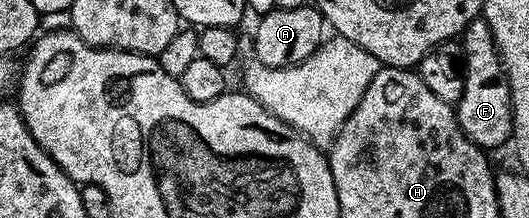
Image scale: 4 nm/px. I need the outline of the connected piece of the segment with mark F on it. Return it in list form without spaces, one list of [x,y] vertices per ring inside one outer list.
[[[483,19],[470,23],[459,38],[461,54],[465,57],[465,86],[463,95],[455,103],[459,127],[479,146],[492,151],[508,142],[513,136],[513,104],[511,87],[501,67],[497,44],[491,35],[491,27]]]

